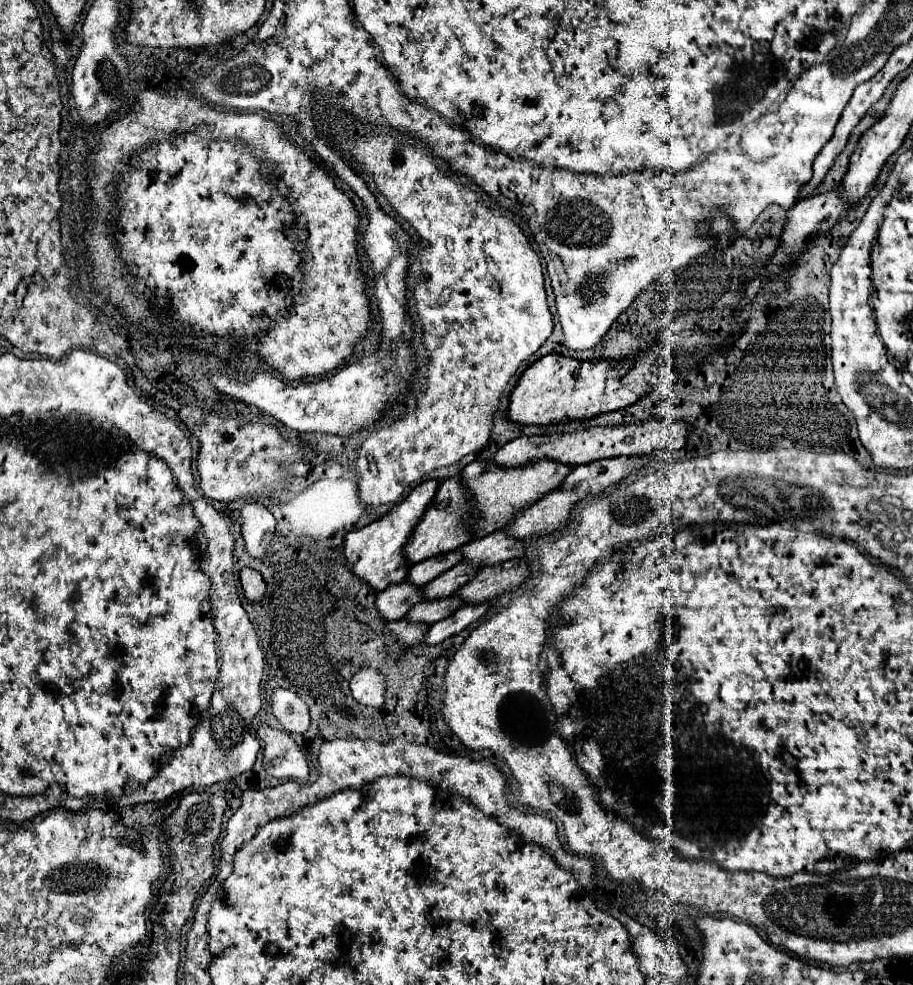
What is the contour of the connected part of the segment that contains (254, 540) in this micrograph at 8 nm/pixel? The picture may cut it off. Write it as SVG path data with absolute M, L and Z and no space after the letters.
M251 501L241 509L241 533L247 553L261 557L275 533L275 517L259 501Z

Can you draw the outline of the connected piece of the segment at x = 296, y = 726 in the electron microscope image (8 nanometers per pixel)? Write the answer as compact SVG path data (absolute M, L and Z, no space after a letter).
M275 689L271 701L273 701L273 715L279 719L285 731L305 733L309 729L309 709L295 691Z

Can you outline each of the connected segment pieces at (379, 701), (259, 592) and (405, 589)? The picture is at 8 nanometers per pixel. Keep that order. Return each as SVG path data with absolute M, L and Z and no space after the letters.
M361 667L353 677L351 677L351 693L361 705L371 705L371 707L383 707L385 703L385 675L373 667Z
M243 567L241 573L239 573L239 581L241 581L243 593L245 593L247 599L259 601L263 597L263 593L265 593L265 581L259 575L259 571L255 571L251 567Z
M409 581L393 583L377 595L377 609L383 619L397 621L407 615L407 611L423 601L423 589Z

